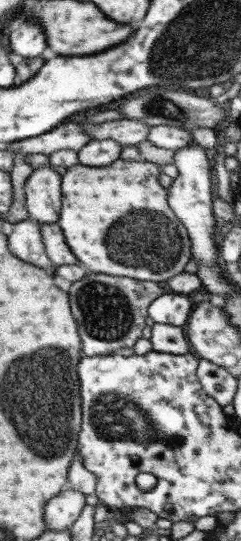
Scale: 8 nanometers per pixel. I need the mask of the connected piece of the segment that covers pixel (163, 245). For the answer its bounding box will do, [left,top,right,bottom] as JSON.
[59,157,192,285]

